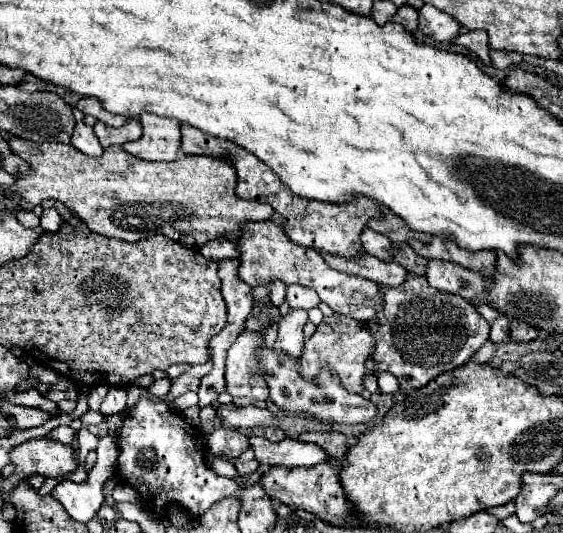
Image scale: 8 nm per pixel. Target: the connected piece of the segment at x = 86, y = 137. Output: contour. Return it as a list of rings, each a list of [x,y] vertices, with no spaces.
[[[78,122],[78,124],[76,124],[74,134],[72,134],[72,144],[74,144],[80,152],[84,152],[84,154],[88,154],[88,156],[100,156],[100,154],[104,152],[104,148],[100,146],[98,138],[96,138],[94,132],[92,132],[92,126],[88,126],[88,124],[84,124],[84,122]]]

